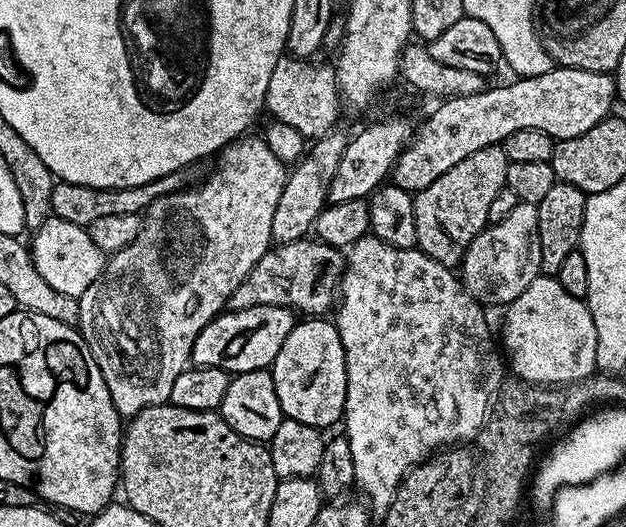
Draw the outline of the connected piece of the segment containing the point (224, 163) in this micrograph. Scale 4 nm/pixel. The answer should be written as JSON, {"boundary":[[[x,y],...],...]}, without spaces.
{"boundary":[[[243,136],[235,138],[233,142],[223,146],[217,155],[218,163],[214,166],[214,171],[203,180],[202,186],[187,185],[181,190],[173,190],[170,194],[161,194],[159,198],[155,198],[149,206],[145,207],[144,217],[142,218],[142,227],[136,236],[136,240],[132,240],[132,244],[125,246],[123,250],[118,250],[115,254],[109,255],[108,261],[103,269],[101,278],[91,284],[88,292],[84,292],[82,297],[78,299],[78,320],[83,338],[87,338],[92,332],[94,324],[100,324],[100,306],[140,306],[138,298],[148,298],[146,304],[154,306],[154,316],[156,322],[160,326],[160,338],[162,338],[162,346],[164,350],[170,350],[172,358],[180,358],[178,362],[182,362],[189,367],[191,365],[190,353],[192,352],[192,344],[196,340],[196,336],[200,336],[200,332],[213,318],[226,310],[226,301],[232,296],[232,292],[236,292],[236,288],[240,288],[240,284],[248,276],[248,272],[252,272],[252,268],[256,268],[256,264],[266,251],[271,249],[272,239],[272,216],[276,213],[276,203],[280,201],[280,192],[284,192],[284,184],[288,173],[287,163],[281,162],[277,158],[275,152],[269,148],[266,140],[262,136],[250,138],[251,136]]]}

